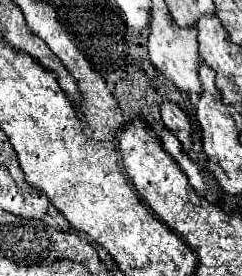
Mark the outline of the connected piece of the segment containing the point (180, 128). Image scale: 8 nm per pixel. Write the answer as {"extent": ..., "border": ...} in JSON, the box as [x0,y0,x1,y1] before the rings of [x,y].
{"extent":[162,102,192,152],"border":[[[166,102],[162,106],[162,122],[182,142],[182,150],[188,152],[192,146],[192,140],[190,140],[192,126],[190,126],[186,114],[174,102]]]}

